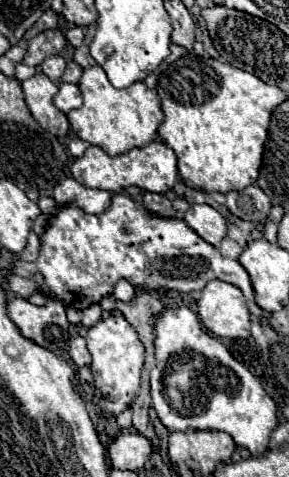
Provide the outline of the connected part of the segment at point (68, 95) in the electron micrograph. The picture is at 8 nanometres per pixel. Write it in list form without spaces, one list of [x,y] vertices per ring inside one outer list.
[[[61,83],[59,85],[59,93],[55,95],[55,107],[63,113],[69,113],[71,109],[77,109],[81,103],[83,103],[83,97],[81,97],[81,91],[77,85],[73,83]]]

